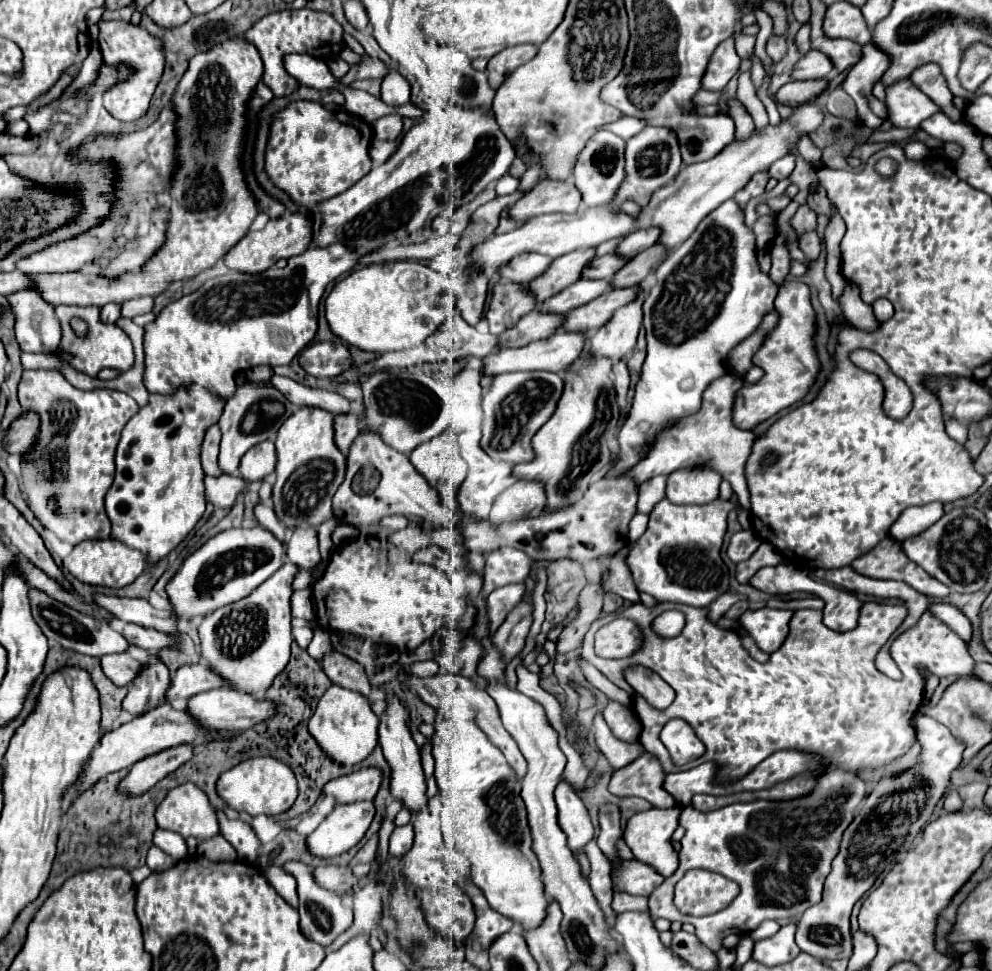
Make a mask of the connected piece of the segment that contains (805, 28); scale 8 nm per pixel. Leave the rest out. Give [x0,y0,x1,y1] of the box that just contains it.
[796,25,811,55]

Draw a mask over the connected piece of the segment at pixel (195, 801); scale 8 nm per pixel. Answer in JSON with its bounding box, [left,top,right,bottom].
[156,783,220,843]

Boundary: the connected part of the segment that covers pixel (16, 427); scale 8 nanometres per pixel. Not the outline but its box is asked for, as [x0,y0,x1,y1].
[6,413,38,453]

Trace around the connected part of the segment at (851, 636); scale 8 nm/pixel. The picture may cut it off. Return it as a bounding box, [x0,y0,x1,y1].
[582,601,974,781]

